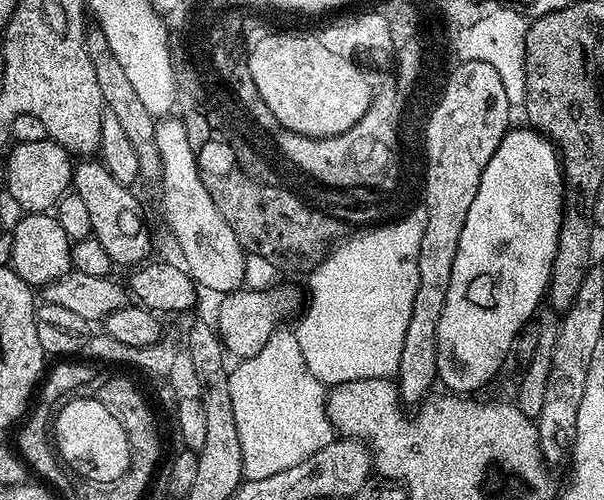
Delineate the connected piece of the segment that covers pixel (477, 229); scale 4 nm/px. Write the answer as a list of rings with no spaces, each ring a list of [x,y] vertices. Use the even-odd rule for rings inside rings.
[[[516,127],[509,128],[505,133],[502,143],[498,147],[498,151],[494,151],[494,155],[490,159],[490,163],[486,163],[486,171],[482,171],[482,183],[478,183],[478,195],[474,195],[474,203],[470,203],[470,212],[466,214],[466,224],[462,226],[462,239],[458,239],[458,255],[454,255],[454,271],[450,274],[450,291],[446,291],[446,307],[442,307],[442,319],[438,319],[438,367],[436,368],[438,374],[439,384],[445,385],[445,390],[451,391],[456,395],[472,395],[475,394],[475,389],[480,389],[500,368],[504,365],[504,360],[507,359],[508,353],[513,352],[516,344],[516,338],[520,336],[522,330],[535,318],[537,309],[540,308],[542,302],[545,300],[548,292],[548,280],[552,274],[552,264],[554,263],[554,255],[558,247],[558,231],[560,230],[560,216],[564,214],[564,171],[560,167],[560,154],[555,145],[552,144],[548,138],[542,136],[541,133],[536,132],[531,127],[523,127],[524,129],[516,129]]]

